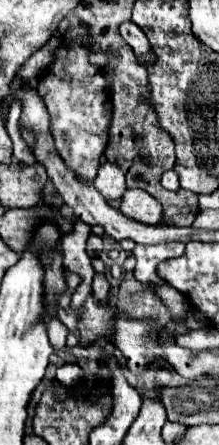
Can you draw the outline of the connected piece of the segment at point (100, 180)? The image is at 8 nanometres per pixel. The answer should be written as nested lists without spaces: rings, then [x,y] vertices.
[[[102,163],[100,169],[98,169],[98,175],[94,179],[94,187],[102,193],[102,197],[106,201],[112,201],[112,199],[120,199],[122,193],[126,191],[126,181],[124,181],[124,175],[122,175],[122,169],[116,167],[116,163]]]

